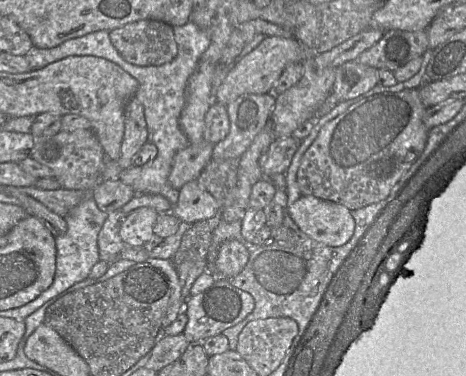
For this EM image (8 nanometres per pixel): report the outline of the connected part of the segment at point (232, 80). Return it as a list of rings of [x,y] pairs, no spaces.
[[[266,36],[257,47],[241,58],[228,72],[218,87],[215,102],[224,106],[245,94],[272,92],[273,86],[291,63],[302,62],[302,50],[297,40],[291,37]]]

